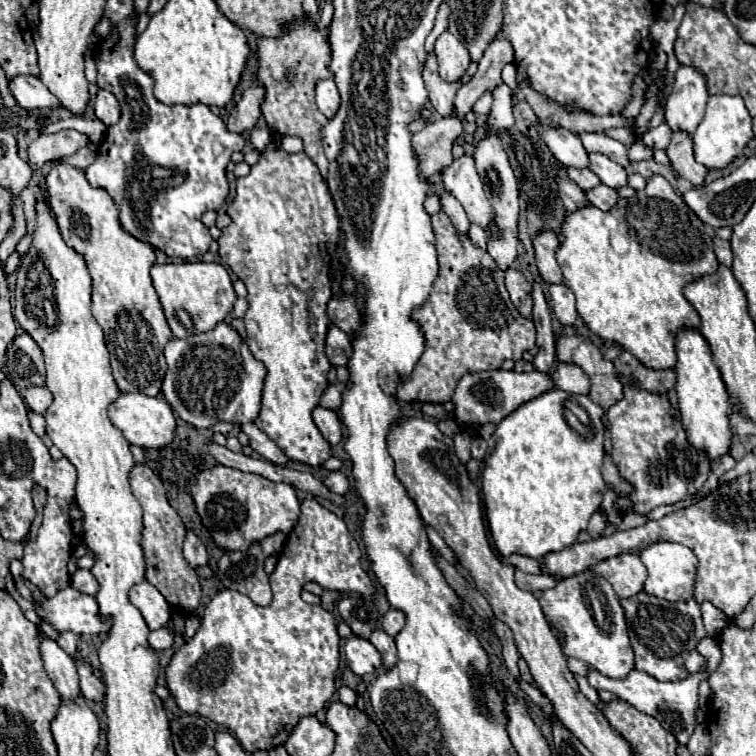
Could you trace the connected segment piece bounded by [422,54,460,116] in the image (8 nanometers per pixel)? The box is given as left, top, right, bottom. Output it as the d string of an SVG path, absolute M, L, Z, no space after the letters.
M428 54L428 60L426 60L422 76L424 76L426 88L430 92L430 104L432 104L432 108L440 116L450 116L454 112L454 96L456 96L460 84L458 82L446 82L446 80L440 78L434 54Z

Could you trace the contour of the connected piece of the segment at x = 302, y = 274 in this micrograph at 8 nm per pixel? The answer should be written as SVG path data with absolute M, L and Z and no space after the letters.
M272 130L268 146L260 152L258 162L250 166L250 174L238 178L236 196L228 208L232 224L224 228L222 236L218 238L218 254L224 264L240 280L244 280L248 288L246 300L250 308L244 316L248 334L246 344L250 352L268 368L262 390L262 410L256 418L256 426L266 432L290 460L320 466L330 458L330 444L316 428L312 420L312 410L318 406L320 394L328 386L326 374L330 370L330 362L324 354L324 340L330 326L330 320L326 316L326 304L332 298L332 286L328 266L326 260L320 256L318 244L324 242L334 248L338 242L340 222L320 170L314 166L306 152L286 154L280 148L280 140L282 134Z

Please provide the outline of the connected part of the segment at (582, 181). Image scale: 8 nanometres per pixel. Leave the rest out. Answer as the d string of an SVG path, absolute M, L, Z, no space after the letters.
M568 168L566 172L568 172L568 178L570 178L572 182L576 182L584 192L588 192L588 190L592 190L594 186L598 186L598 184L600 184L598 176L596 176L592 170L588 170L588 168L584 168L584 170Z

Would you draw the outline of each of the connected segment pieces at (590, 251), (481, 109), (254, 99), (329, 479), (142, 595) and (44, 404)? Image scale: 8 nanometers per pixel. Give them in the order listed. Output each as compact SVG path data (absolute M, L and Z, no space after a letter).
M654 176L646 190L634 198L622 198L608 214L596 206L586 206L566 216L562 226L564 242L556 250L556 260L562 268L566 286L576 296L576 310L586 326L602 340L616 342L632 352L646 368L668 370L676 366L676 334L682 328L700 326L700 316L684 298L682 288L702 274L714 274L718 268L712 250L712 234L706 238L706 224L688 208L684 198L668 184L666 178Z
M488 90L482 98L478 98L478 100L474 102L472 110L474 110L476 114L486 114L486 112L490 110L490 102L492 102L492 90Z
M256 86L256 88L250 88L244 92L242 100L236 104L234 112L228 116L228 122L226 122L226 128L230 132L246 132L246 130L252 130L258 122L258 118L262 116L260 112L260 104L262 104L262 98L264 98L266 90L264 86Z
M328 472L328 476L322 480L322 484L334 492L334 494L346 494L348 492L348 478L342 472Z
M140 582L130 590L130 602L142 612L150 630L162 628L170 620L170 606L166 598L150 582Z
M30 386L24 394L24 400L30 410L44 414L48 410L48 406L52 404L52 394L46 386Z

